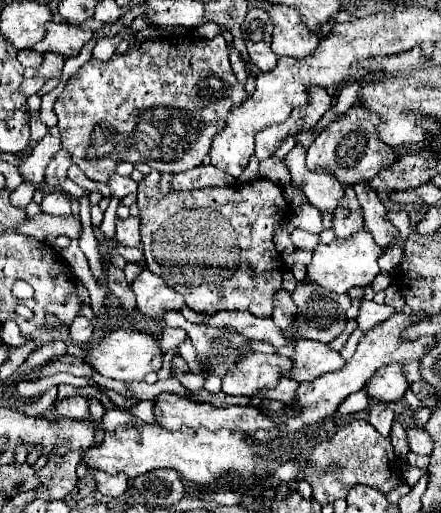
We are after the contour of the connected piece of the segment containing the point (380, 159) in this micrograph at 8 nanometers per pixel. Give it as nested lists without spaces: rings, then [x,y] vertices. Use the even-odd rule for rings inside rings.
[[[347,110],[345,116],[337,118],[337,122],[327,126],[309,146],[307,166],[311,170],[333,172],[343,186],[371,180],[373,174],[379,174],[381,168],[397,160],[397,150],[377,138],[377,122],[381,122],[381,118],[377,118],[377,114],[369,114],[369,110]]]

